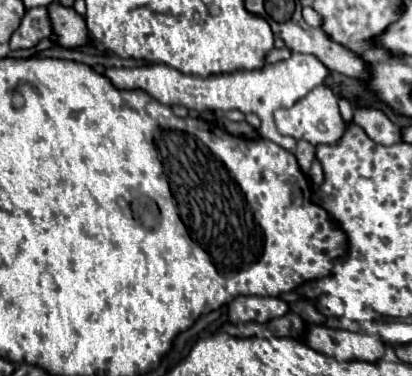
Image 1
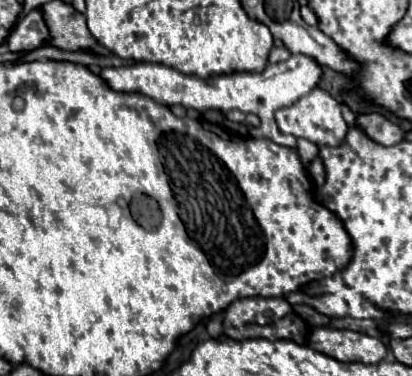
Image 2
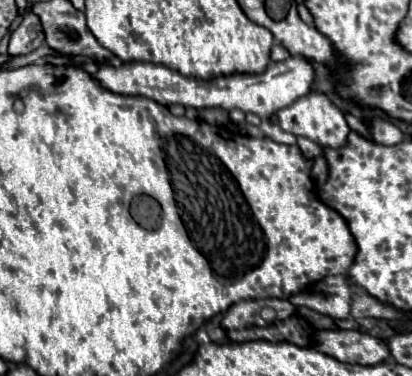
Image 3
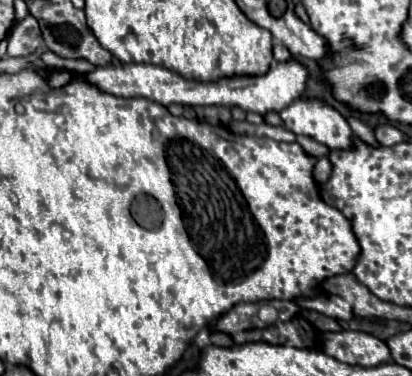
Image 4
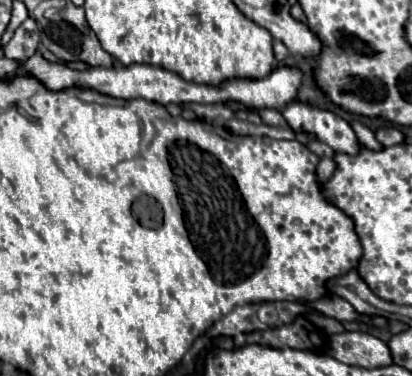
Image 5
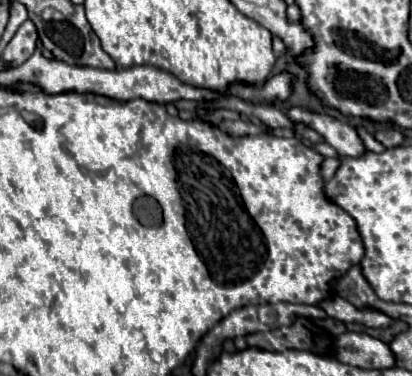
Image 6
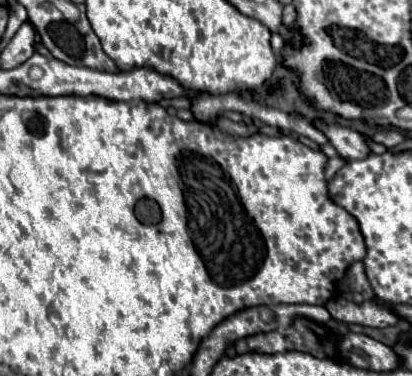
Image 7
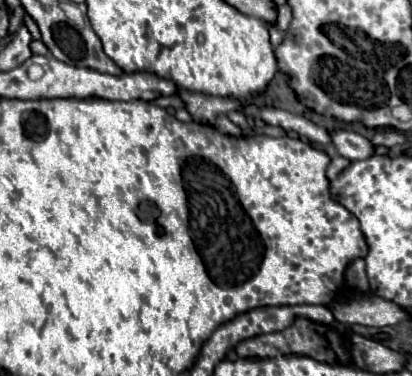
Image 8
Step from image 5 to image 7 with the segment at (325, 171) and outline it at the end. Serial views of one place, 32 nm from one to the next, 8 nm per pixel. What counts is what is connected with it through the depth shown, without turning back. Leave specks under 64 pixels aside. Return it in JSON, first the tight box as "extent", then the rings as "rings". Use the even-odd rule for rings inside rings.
{"extent":[324,156,346,180],"rings":[[[336,156],[336,158],[330,158],[328,162],[326,162],[326,168],[324,168],[324,176],[326,176],[326,180],[332,180],[332,176],[342,168],[342,164],[344,164],[346,160],[344,158],[340,158],[340,156]]]}

